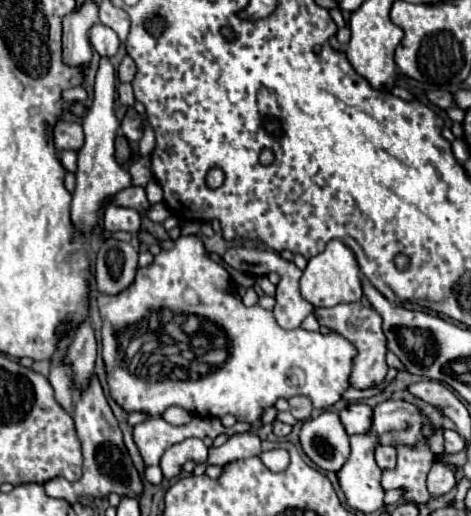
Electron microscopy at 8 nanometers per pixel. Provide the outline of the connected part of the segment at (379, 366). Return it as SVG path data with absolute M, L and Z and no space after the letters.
M346 303L346 305L336 305L330 309L318 307L314 311L314 315L322 327L338 331L340 335L344 335L346 339L350 339L356 345L358 355L354 359L354 369L352 369L352 379L350 379L352 387L366 389L366 387L378 385L386 377L388 345L386 345L384 331L382 331L382 319L380 319L380 315L376 315L376 311L372 311L372 307L368 307L364 303Z

